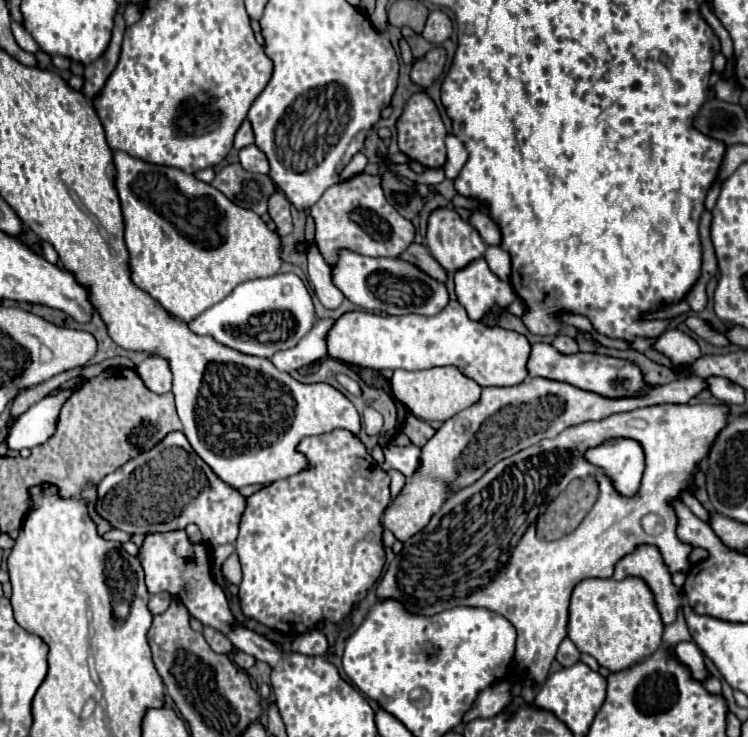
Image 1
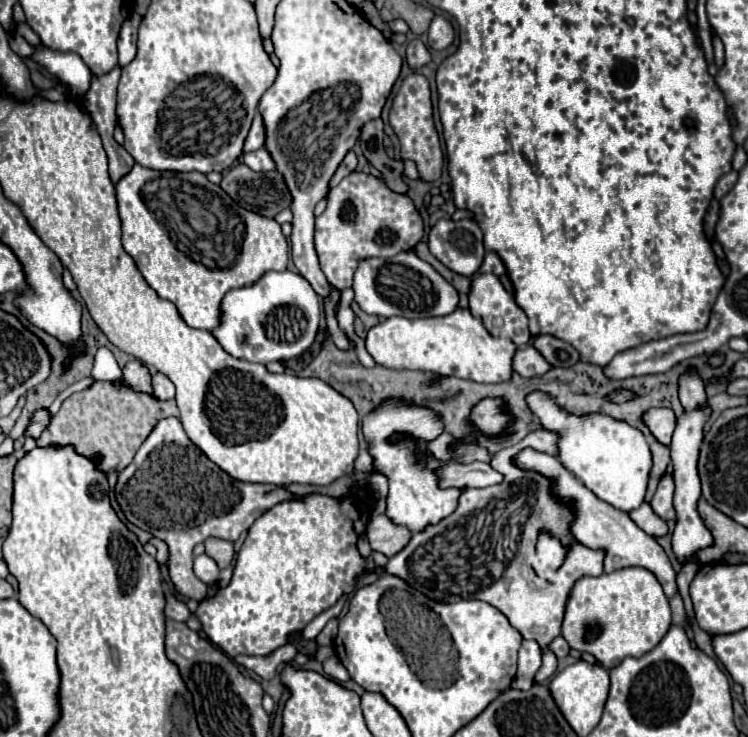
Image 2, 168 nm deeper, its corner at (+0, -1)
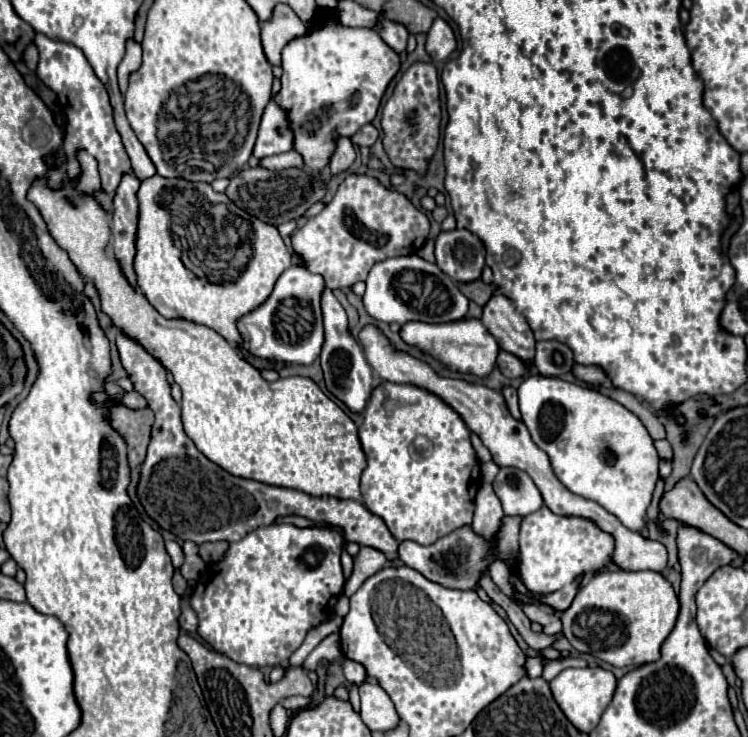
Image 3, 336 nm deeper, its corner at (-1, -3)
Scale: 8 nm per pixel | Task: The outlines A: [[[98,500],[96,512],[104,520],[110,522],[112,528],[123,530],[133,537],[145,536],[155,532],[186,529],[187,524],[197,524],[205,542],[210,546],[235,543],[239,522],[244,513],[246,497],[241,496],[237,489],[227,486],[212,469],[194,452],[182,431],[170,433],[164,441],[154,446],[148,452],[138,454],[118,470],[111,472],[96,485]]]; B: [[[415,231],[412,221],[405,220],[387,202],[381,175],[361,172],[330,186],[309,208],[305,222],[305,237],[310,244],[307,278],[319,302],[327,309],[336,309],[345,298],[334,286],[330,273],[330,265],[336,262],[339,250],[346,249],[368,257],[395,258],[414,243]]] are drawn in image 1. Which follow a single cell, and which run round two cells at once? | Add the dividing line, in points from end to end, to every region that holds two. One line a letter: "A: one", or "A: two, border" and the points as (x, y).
A: one
B: two, border (308, 215), (313, 221), (314, 244), (329, 265)

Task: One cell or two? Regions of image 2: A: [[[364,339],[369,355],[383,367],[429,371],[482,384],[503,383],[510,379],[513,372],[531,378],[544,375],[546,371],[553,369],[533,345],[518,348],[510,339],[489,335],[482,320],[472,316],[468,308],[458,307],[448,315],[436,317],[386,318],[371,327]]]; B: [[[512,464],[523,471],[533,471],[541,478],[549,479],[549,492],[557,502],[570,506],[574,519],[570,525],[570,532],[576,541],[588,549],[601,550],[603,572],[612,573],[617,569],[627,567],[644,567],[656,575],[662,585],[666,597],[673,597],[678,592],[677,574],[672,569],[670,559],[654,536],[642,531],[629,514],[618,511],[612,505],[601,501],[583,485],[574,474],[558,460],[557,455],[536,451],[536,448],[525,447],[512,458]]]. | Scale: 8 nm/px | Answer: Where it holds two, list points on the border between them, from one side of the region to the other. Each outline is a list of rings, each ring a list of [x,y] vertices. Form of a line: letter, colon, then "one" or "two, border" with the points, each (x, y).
A: two, border (519, 348), (511, 359), (511, 369), (513, 371)
B: one

